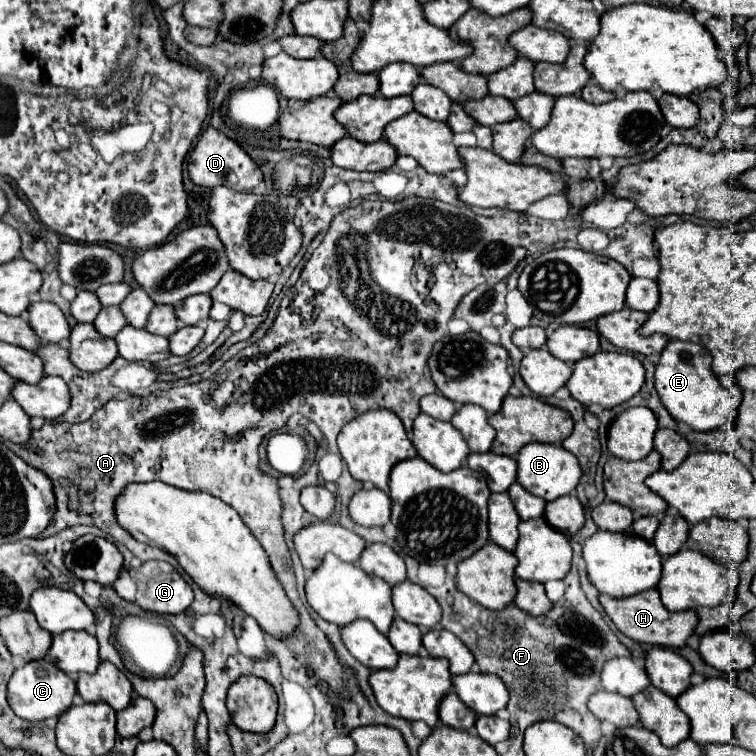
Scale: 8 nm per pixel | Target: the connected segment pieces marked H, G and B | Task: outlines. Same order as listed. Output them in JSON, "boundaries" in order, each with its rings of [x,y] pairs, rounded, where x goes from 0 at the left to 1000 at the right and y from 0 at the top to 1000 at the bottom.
{"boundaries":[[[[868,779],[852,782],[852,784],[831,790],[831,792],[810,792],[804,787],[794,787],[794,800],[799,803],[802,813],[810,819],[810,824],[815,827],[815,832],[820,837],[825,837],[828,843],[833,843],[839,848],[849,848],[849,851],[860,851],[860,853],[899,858],[907,853],[907,845],[918,837],[918,832],[923,827],[921,808],[897,808],[897,811],[884,808],[876,800]]],[[[193,742],[183,753],[172,753],[172,763],[183,774],[180,798],[193,808],[233,813],[257,795],[254,776],[225,745]]],[[[698,586],[693,589],[685,602],[685,639],[704,655],[717,657],[722,663],[738,660],[743,655],[751,655],[754,649],[762,647],[767,631],[770,631],[770,620],[765,607],[749,597],[743,589],[720,589],[720,586]]]]}

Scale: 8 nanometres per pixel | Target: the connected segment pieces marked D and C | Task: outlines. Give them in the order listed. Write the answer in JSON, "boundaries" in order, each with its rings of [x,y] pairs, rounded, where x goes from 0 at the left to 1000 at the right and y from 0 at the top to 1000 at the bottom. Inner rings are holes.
{"boundaries":[[[[275,168],[254,197],[249,210],[249,231],[259,245],[267,247],[302,245],[312,253],[333,253],[347,239],[347,224],[339,218],[339,213],[310,184],[299,181],[283,168]]],[[[63,872],[40,874],[32,882],[21,885],[11,903],[11,930],[16,940],[34,954],[58,954],[63,948],[82,946],[95,933],[98,917],[101,917],[98,898],[93,898]]]]}

